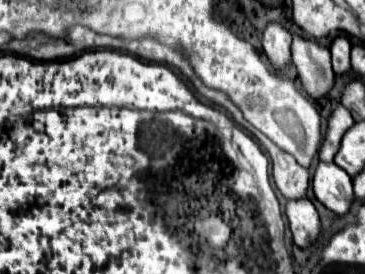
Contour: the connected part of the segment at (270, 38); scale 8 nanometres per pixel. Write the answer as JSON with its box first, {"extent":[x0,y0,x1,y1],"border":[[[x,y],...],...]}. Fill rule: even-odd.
{"extent":[262,22,290,70],"border":[[[268,22],[268,26],[264,28],[262,48],[272,66],[278,70],[284,70],[290,62],[290,40],[290,32],[278,22]]]}

